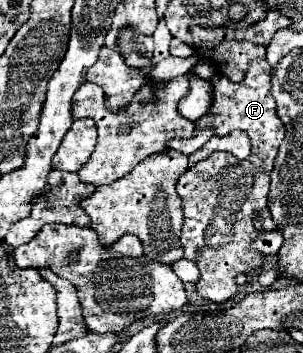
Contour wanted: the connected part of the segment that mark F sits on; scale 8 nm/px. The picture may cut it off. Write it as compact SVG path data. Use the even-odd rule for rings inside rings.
M265 59L251 61L243 83L233 83L224 75L215 73L212 86L213 105L201 119L195 121L195 131L213 127L217 135L223 135L221 127L225 127L225 133L243 129L251 139L251 155L247 159L237 159L227 151L211 153L207 161L199 161L179 177L177 193L183 201L185 215L181 229L181 247L185 251L183 257L193 259L201 273L197 281L197 293L203 299L221 303L235 295L237 273L257 269L263 263L263 255L251 247L251 241L257 235L253 223L255 215L259 215L265 231L275 229L267 207L267 193L273 159L285 135L285 127L277 117L275 99L269 91L271 67ZM197 249L201 249L201 257L195 257Z

